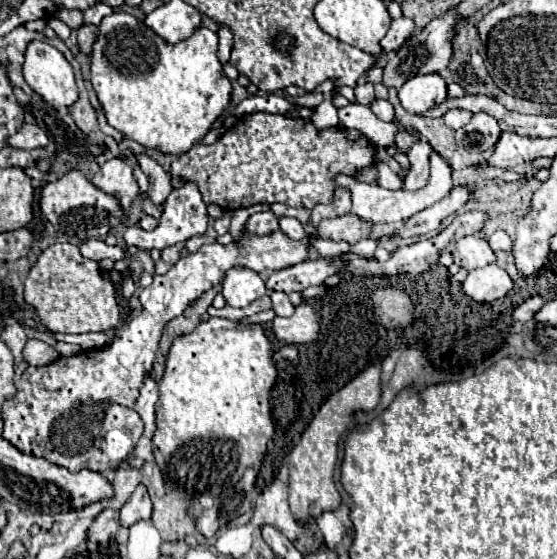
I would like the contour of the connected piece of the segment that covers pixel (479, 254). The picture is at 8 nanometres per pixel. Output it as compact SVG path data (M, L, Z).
M469 235L459 239L453 259L459 267L469 271L469 269L477 269L477 267L485 267L487 263L493 263L495 253L491 251L489 243L481 235Z

